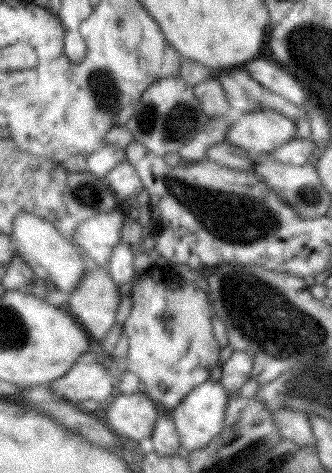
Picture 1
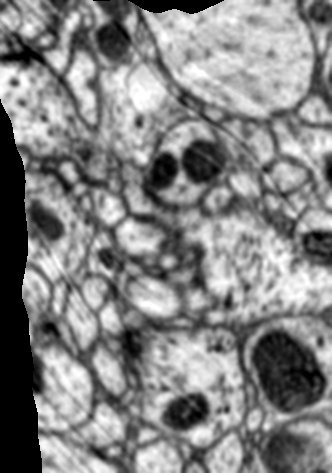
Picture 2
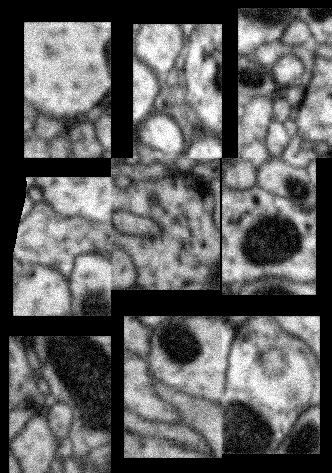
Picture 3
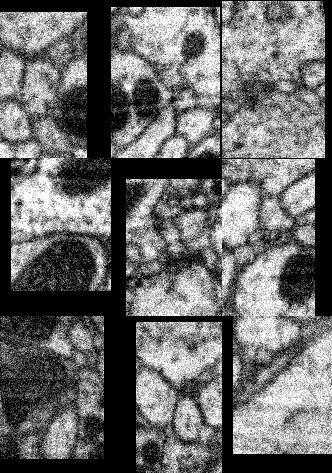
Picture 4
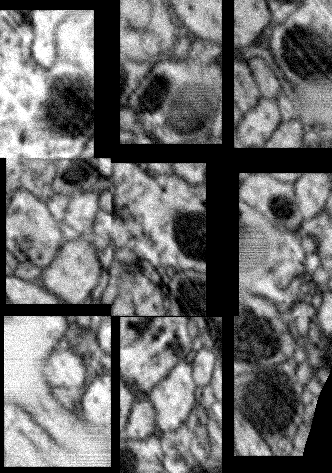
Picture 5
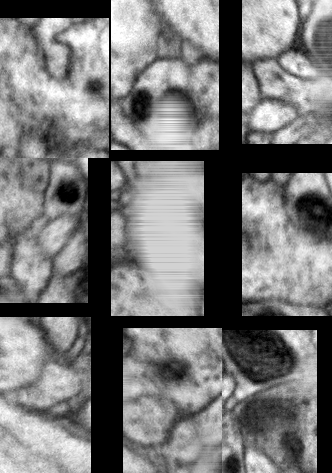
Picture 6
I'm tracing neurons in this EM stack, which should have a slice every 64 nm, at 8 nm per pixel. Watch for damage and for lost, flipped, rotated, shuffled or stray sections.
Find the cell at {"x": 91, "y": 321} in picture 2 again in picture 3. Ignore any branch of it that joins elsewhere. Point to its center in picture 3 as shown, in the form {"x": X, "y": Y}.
{"x": 99, "y": 291}

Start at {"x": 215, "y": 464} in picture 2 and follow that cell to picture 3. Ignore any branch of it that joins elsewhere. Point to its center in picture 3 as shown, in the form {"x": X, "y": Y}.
{"x": 35, "y": 446}

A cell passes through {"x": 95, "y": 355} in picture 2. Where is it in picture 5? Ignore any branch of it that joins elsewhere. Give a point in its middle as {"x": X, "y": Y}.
{"x": 74, "y": 273}

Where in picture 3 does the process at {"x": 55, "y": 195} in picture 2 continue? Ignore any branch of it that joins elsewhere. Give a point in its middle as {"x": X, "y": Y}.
{"x": 43, "y": 240}

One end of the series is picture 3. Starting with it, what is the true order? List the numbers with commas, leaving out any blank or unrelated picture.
3, 5, 1, 4, 6, 2

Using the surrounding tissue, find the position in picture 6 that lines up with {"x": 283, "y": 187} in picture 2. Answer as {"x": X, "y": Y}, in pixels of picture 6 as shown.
{"x": 268, "y": 126}

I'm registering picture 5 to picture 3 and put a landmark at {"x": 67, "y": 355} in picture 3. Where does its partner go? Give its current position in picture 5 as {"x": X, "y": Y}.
{"x": 196, "y": 302}

